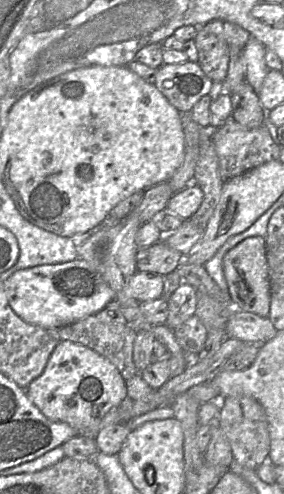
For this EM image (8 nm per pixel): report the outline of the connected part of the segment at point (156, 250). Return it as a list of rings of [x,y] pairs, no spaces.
[[[162,239],[136,253],[138,271],[167,275],[174,271],[181,262],[182,254],[167,245]]]

